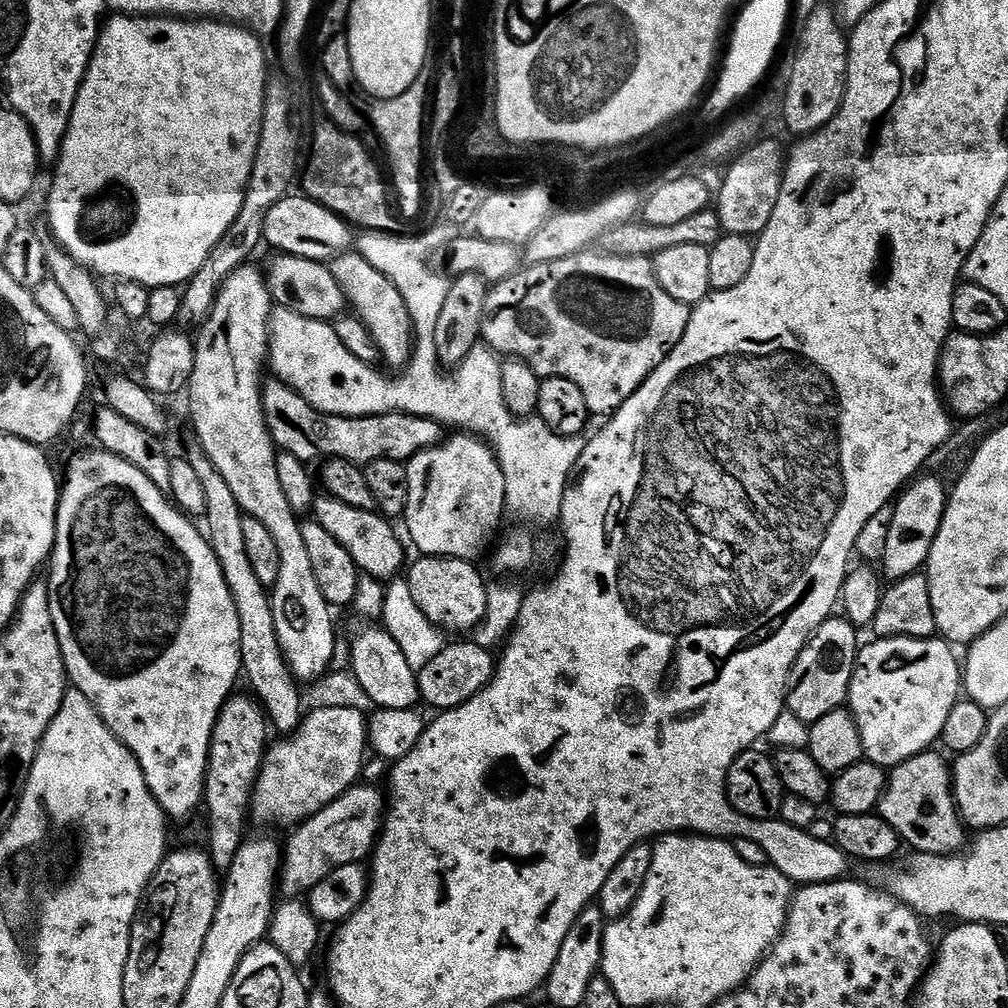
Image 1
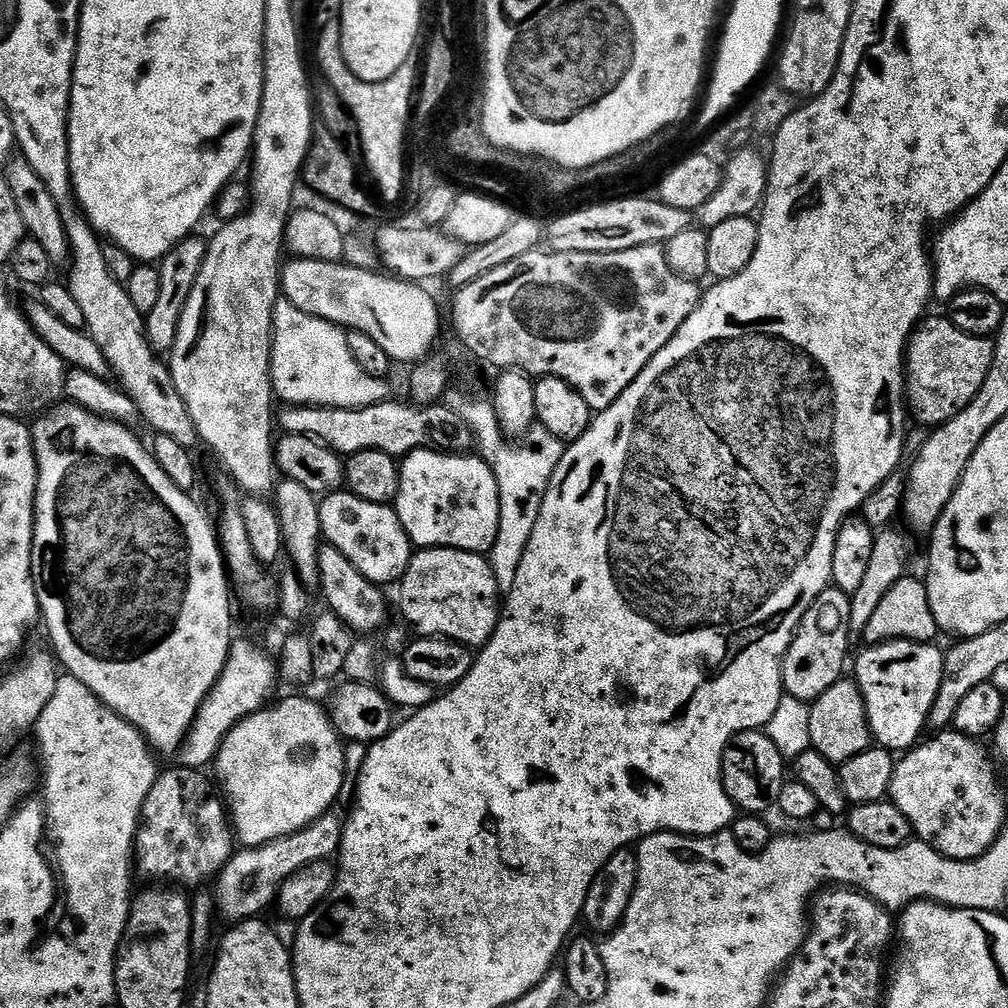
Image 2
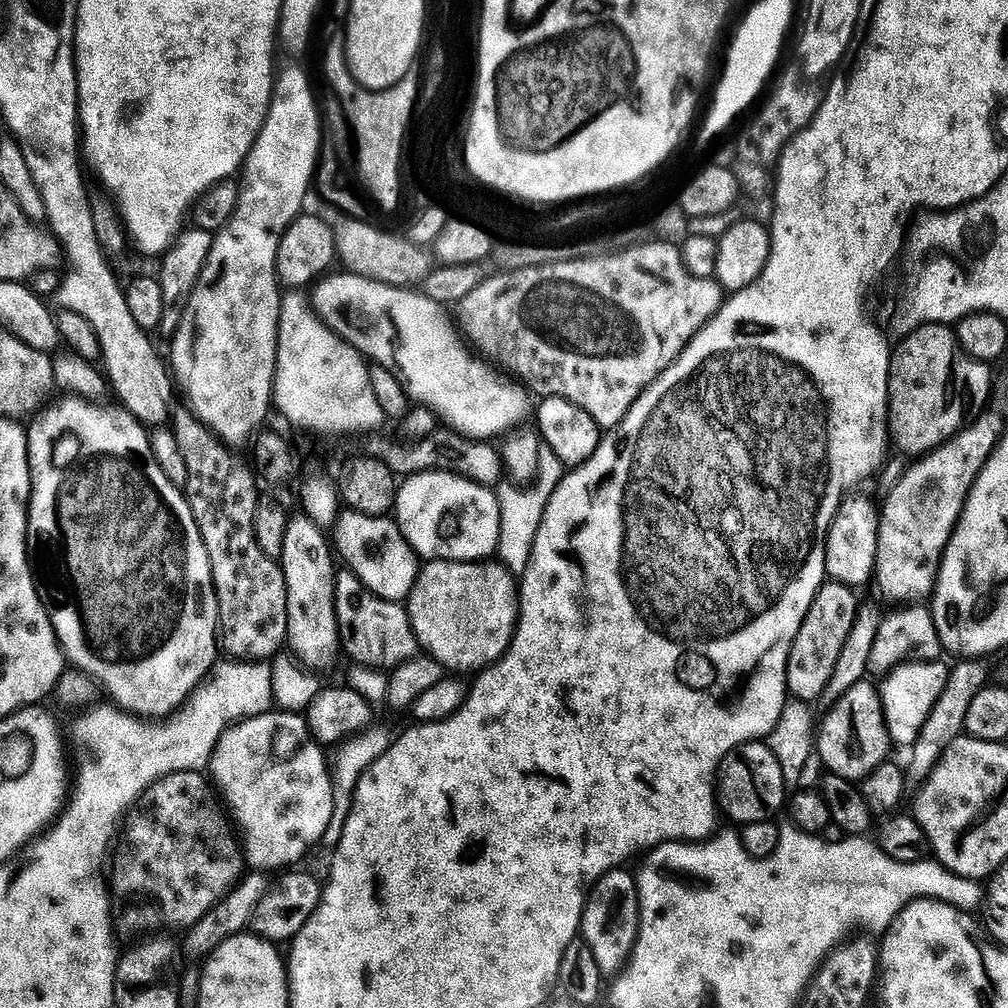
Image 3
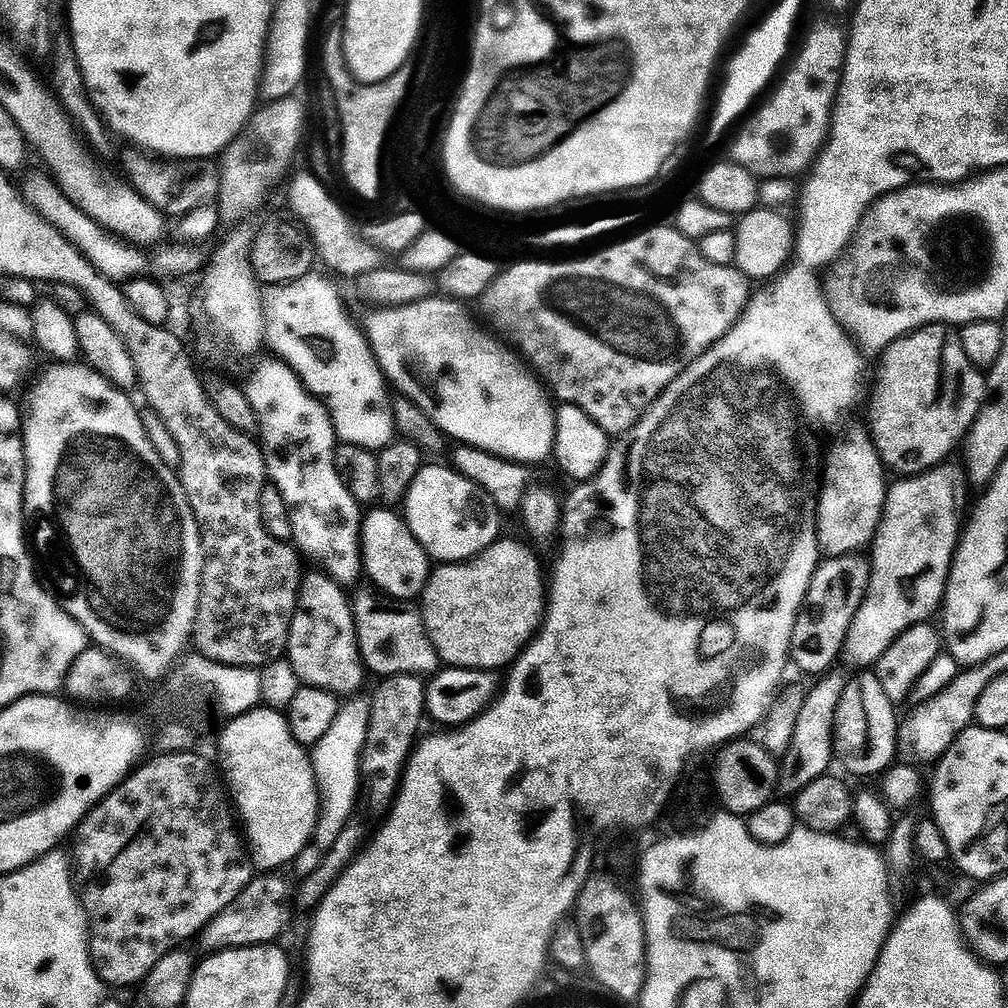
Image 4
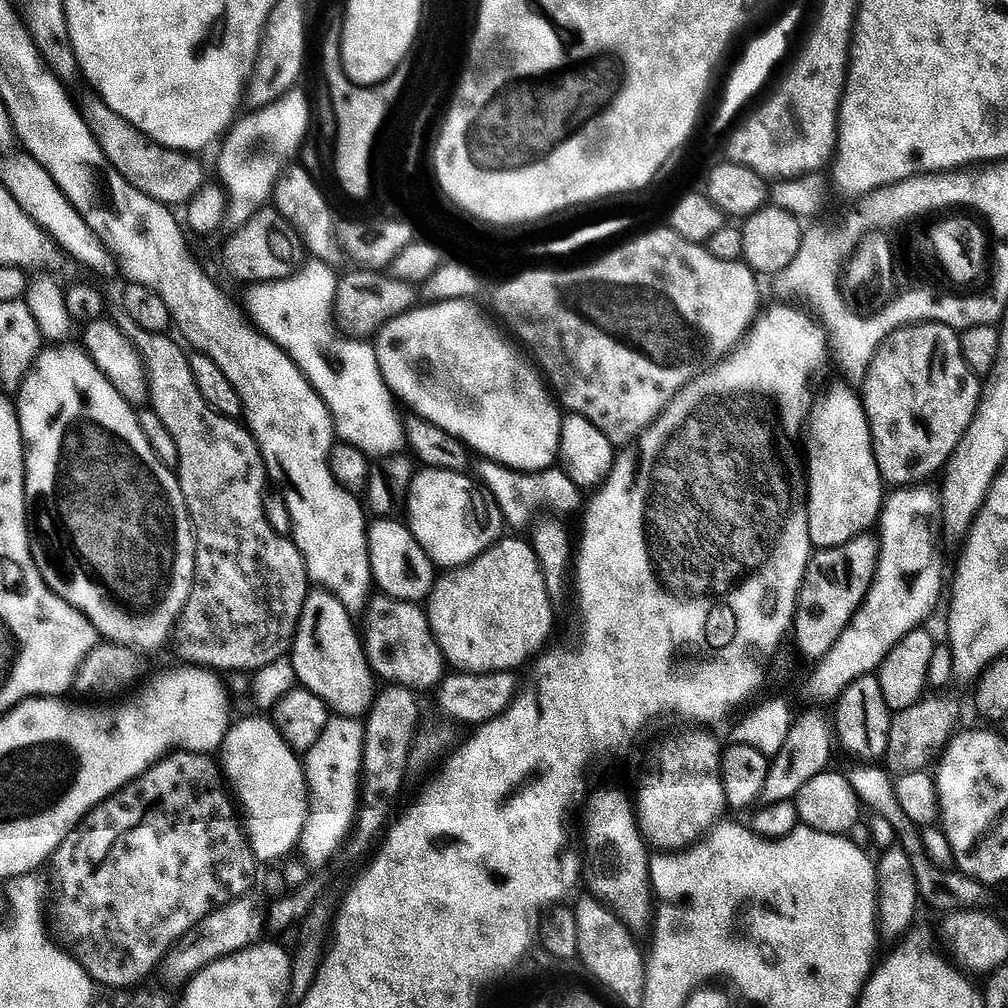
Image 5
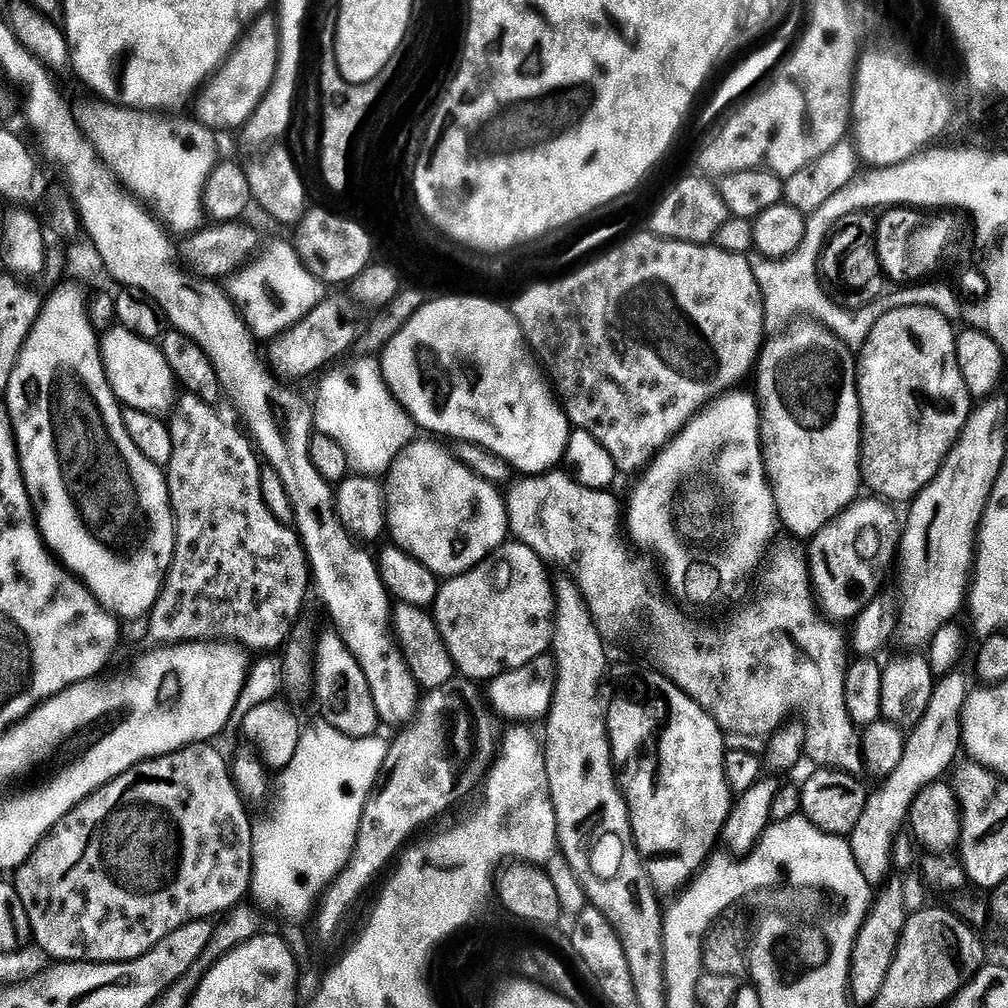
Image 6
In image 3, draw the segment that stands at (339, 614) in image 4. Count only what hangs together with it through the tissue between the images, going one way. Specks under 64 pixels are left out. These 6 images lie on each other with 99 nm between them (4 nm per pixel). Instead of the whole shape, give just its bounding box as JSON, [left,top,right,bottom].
[284,544,342,673]

